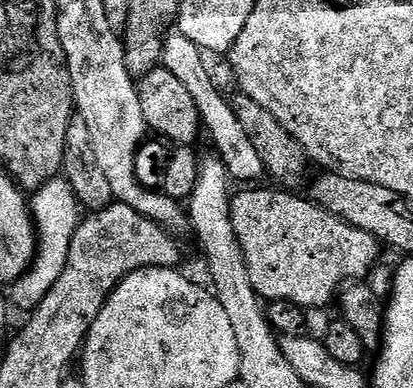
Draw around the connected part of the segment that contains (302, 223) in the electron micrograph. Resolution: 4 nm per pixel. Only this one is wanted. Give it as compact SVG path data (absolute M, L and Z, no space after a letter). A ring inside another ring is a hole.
M246 187L243 188L246 189L243 193L235 192L230 203L230 214L232 231L240 243L240 251L244 251L248 275L259 298L267 302L296 303L305 310L312 307L327 308L329 301L339 296L343 286L361 282L369 277L370 268L379 264L380 243L375 237L368 235L368 231L360 231L344 223L313 200L293 197L293 192L277 193L274 189L258 188L262 187Z

